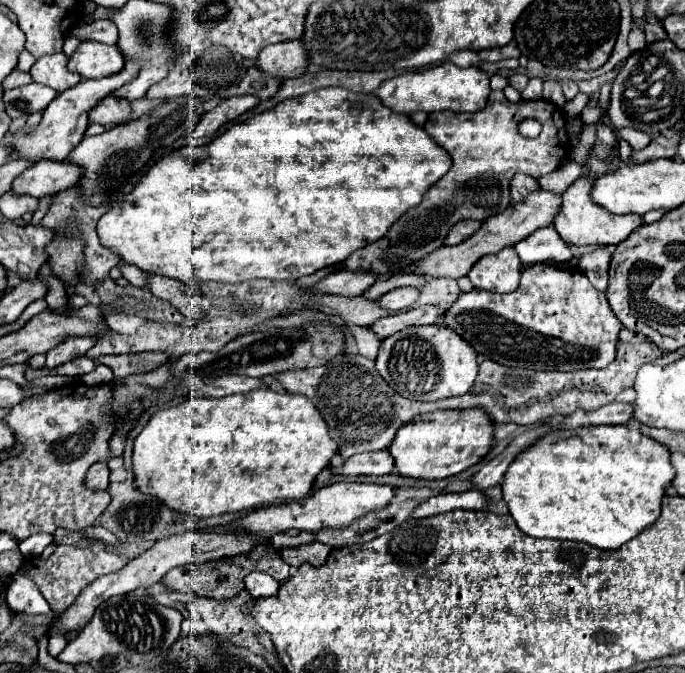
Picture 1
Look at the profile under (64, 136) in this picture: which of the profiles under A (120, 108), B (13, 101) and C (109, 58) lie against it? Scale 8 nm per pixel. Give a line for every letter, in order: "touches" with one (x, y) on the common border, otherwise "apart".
A: touches (97, 105)
B: touches (49, 103)
C: touches (108, 74)

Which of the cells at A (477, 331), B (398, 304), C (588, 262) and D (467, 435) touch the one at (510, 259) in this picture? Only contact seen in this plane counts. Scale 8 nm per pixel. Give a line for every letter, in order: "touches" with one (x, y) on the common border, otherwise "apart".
A: touches (502, 293)
B: apart
C: apart
D: apart

